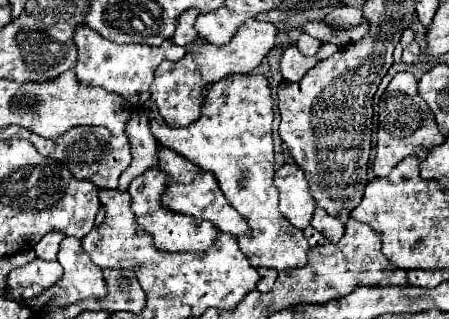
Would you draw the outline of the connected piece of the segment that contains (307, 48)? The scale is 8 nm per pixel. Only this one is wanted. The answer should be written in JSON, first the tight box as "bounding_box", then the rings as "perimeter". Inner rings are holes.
{"bounding_box":[296,33,321,56],"perimeter":[[[303,33],[299,36],[296,46],[303,55],[314,56],[321,44],[320,40]]]}

